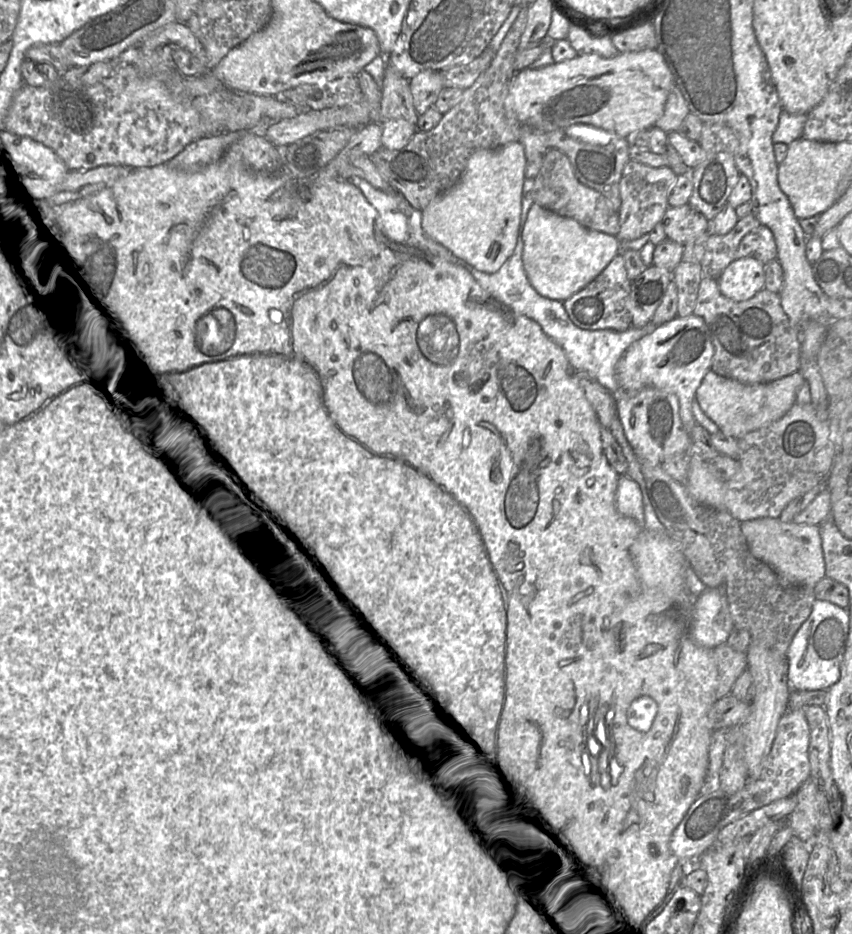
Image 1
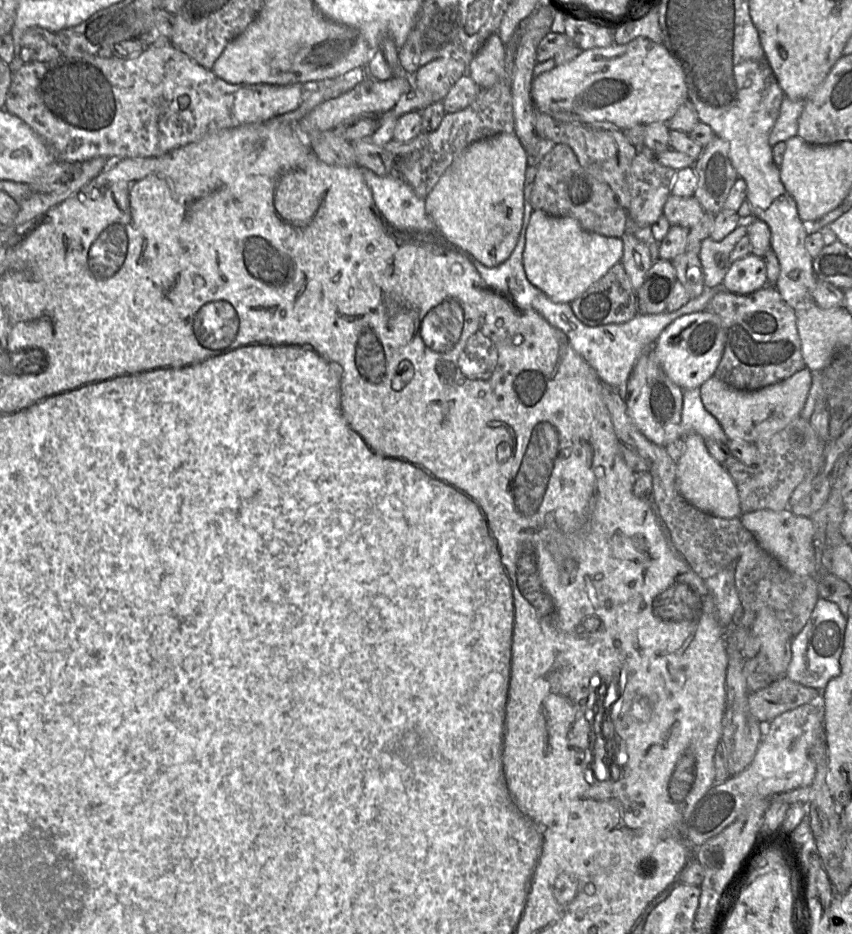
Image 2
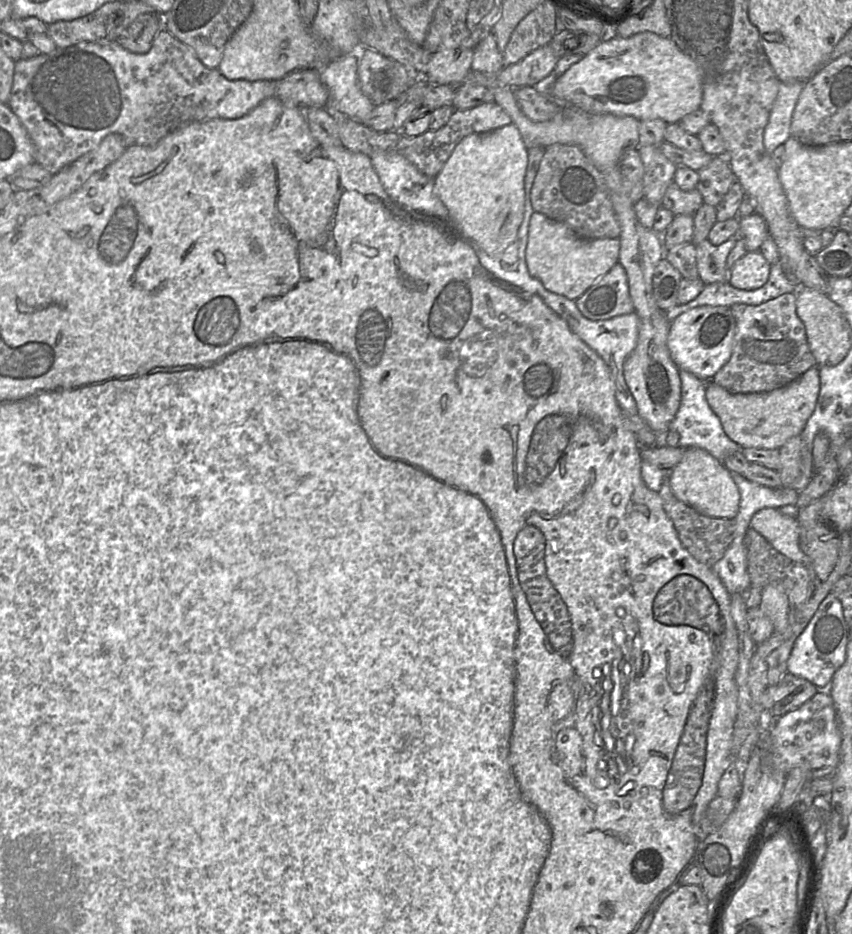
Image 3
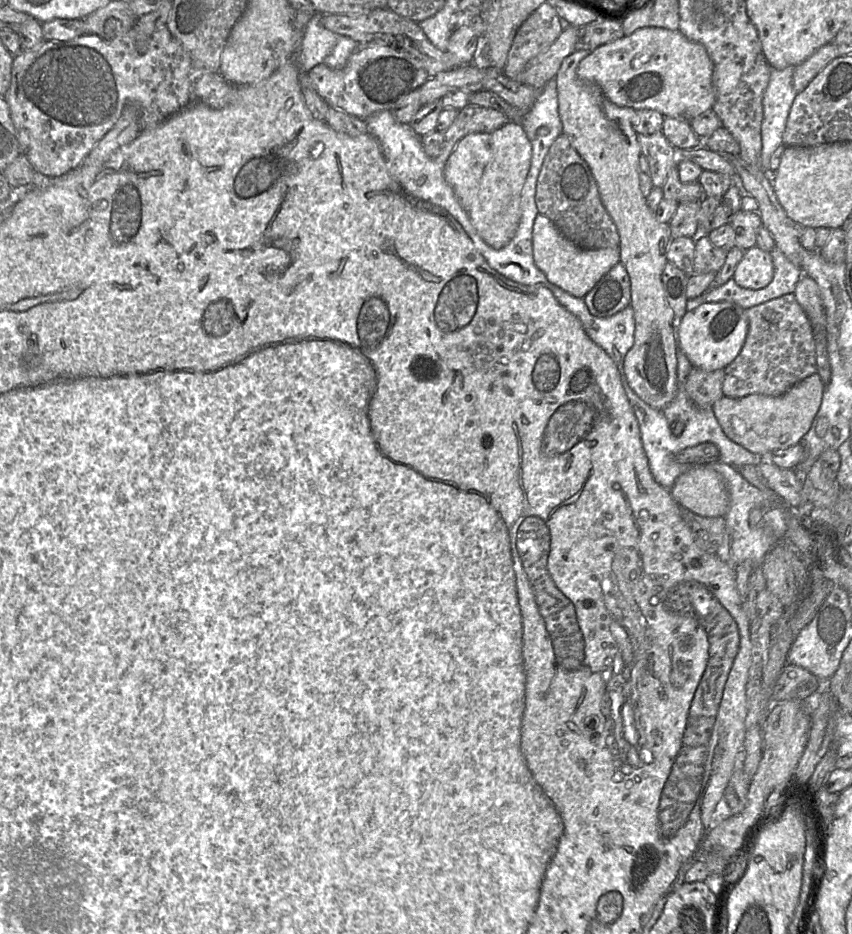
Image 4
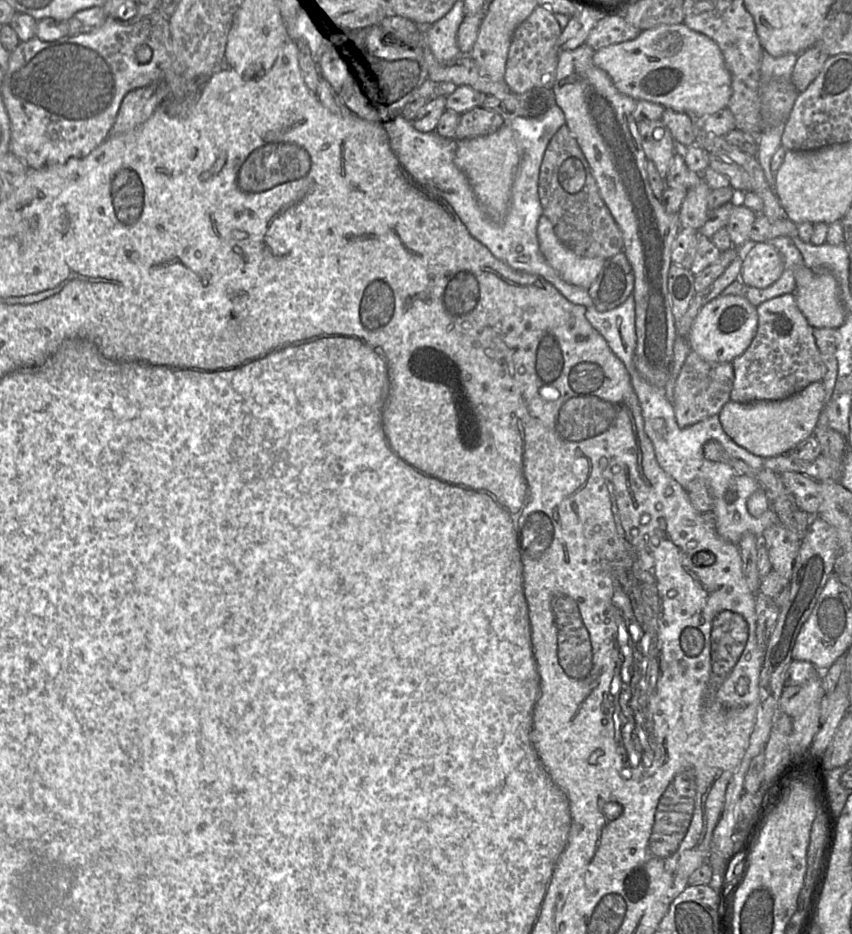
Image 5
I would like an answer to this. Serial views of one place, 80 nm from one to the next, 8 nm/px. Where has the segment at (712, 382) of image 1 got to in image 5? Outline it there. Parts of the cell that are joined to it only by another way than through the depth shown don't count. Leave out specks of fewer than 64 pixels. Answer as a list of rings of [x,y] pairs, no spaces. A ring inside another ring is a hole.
[[[813,382],[782,400],[738,403],[728,401],[717,415],[724,432],[740,447],[762,459],[782,455],[813,434],[824,405],[822,382]]]

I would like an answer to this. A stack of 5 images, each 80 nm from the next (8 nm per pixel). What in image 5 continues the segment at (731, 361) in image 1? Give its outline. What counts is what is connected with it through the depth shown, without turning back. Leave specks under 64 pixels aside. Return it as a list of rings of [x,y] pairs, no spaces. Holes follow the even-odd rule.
[[[783,294],[762,302],[756,308],[758,326],[755,337],[743,354],[732,361],[734,380],[730,400],[738,403],[782,400],[800,392],[813,382],[821,382],[825,365],[814,340],[813,328],[797,307],[795,295]]]

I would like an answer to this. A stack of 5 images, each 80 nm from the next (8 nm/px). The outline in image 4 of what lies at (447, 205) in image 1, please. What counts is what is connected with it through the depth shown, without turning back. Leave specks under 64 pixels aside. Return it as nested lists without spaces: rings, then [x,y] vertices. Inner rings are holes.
[[[508,122],[491,133],[473,133],[454,147],[444,177],[468,212],[481,238],[501,249],[514,237],[521,218],[522,189],[530,169],[531,143],[520,123]]]

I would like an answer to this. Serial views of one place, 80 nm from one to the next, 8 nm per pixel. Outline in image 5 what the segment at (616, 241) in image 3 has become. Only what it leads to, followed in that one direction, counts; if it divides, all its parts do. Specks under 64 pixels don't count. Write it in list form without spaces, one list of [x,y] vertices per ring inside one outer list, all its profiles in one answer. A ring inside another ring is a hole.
[[[544,215],[538,221],[537,238],[546,261],[564,281],[572,285],[588,289],[606,260],[576,254],[558,238],[551,221]]]

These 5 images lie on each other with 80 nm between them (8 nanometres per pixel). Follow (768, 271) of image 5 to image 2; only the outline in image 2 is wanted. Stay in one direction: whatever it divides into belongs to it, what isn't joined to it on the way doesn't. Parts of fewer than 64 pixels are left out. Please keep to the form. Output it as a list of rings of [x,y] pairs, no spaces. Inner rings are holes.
[[[750,253],[730,265],[721,287],[727,292],[746,296],[765,285],[767,271],[764,258]]]

